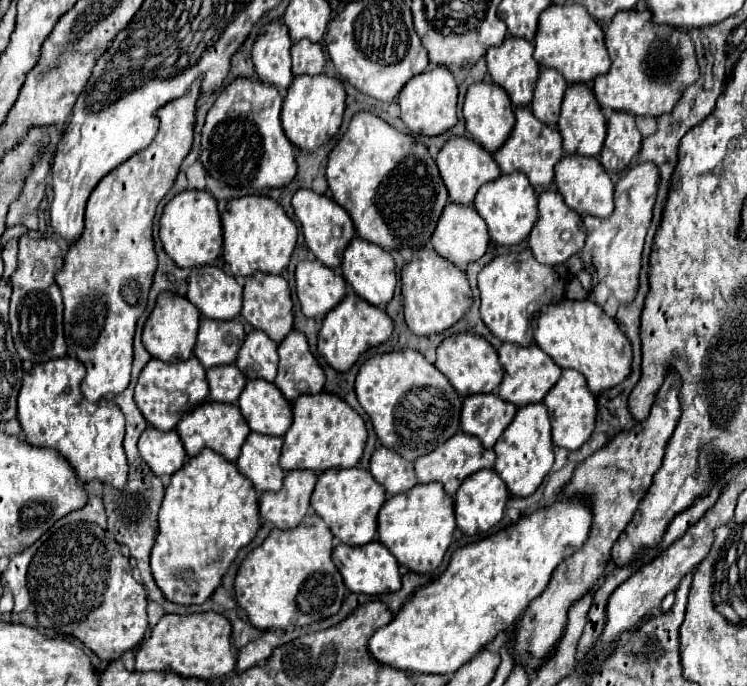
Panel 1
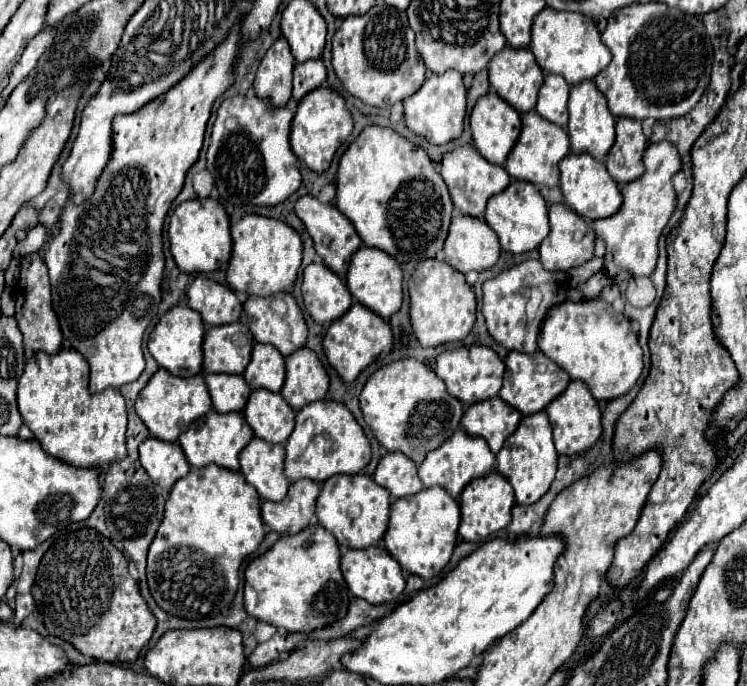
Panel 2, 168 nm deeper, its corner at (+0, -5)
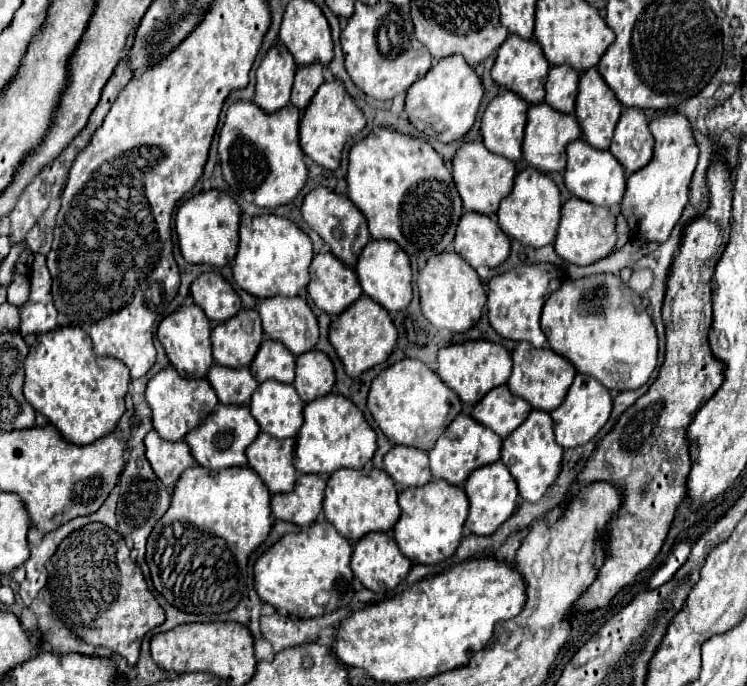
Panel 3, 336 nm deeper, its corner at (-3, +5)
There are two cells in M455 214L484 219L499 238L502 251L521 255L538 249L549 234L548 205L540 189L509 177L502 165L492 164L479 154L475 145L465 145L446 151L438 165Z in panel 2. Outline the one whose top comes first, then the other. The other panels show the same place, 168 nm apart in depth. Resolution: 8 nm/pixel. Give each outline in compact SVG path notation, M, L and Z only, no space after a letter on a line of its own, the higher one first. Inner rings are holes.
M465 145L454 150L446 151L442 155L442 160L438 165L440 176L443 178L449 194L455 214L467 215L484 219L486 205L489 198L500 194L501 191L508 189L512 182L509 174L506 173L502 165L492 164L479 154L475 145Z
M512 179L508 189L489 198L484 221L487 221L488 226L497 233L502 251L514 255L538 249L550 231L548 205L541 195L540 189L532 182L521 180Z

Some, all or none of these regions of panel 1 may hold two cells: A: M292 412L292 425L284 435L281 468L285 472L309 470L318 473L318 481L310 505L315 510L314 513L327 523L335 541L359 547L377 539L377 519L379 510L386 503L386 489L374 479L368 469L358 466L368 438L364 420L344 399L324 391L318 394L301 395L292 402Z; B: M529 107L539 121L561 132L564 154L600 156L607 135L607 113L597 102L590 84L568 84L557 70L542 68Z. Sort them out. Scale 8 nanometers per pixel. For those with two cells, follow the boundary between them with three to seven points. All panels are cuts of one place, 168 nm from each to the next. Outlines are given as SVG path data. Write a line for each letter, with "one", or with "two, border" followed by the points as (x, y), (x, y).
A: two, border (357, 466), (334, 467), (318, 473)
B: two, border (568, 84), (563, 93), (556, 126)

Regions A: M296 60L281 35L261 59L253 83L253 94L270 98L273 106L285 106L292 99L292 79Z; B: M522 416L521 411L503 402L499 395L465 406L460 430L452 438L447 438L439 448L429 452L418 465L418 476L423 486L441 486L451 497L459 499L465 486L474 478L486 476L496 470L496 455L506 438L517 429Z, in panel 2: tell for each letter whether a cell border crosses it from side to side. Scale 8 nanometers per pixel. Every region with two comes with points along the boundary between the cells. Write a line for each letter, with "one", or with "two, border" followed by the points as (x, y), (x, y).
A: one
B: two, border (461, 428), (470, 435), (481, 437), (495, 455)

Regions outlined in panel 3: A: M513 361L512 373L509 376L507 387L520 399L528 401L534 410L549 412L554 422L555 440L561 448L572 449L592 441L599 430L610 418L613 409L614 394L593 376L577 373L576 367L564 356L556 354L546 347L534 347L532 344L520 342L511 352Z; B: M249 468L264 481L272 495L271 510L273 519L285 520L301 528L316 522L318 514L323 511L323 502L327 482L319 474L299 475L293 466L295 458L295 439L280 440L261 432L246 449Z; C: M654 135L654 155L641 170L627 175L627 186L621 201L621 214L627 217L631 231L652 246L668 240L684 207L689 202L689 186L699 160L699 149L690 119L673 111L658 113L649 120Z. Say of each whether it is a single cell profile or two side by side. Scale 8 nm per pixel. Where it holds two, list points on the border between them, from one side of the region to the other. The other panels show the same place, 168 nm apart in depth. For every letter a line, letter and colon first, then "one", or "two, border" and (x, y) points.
A: two, border (577, 373), (567, 389), (563, 400), (549, 412)
B: two, border (298, 474), (290, 491), (274, 493), (272, 495)
C: one

